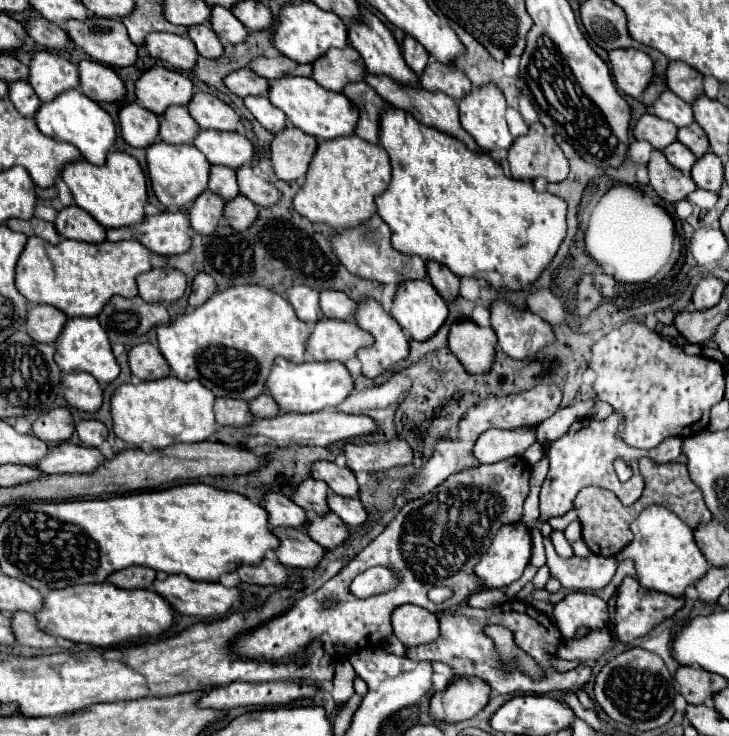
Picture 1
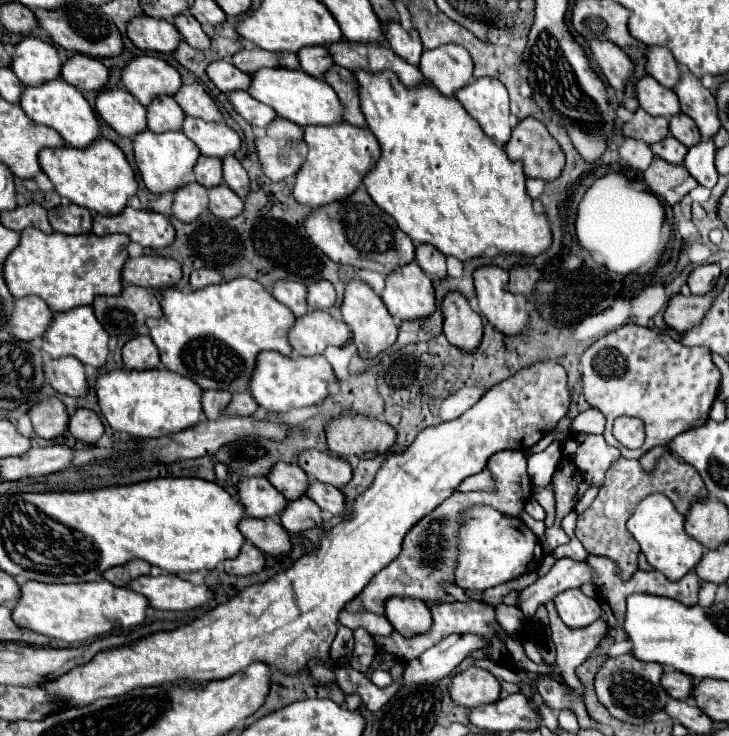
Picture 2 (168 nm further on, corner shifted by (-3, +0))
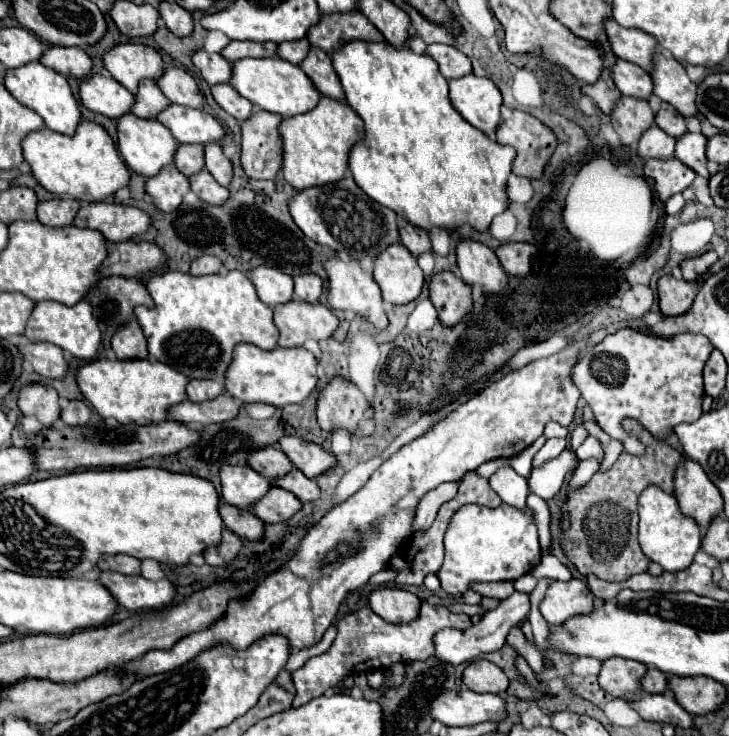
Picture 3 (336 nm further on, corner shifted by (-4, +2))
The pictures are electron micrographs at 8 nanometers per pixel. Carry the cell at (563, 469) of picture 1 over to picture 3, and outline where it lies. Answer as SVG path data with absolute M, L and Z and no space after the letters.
M588 436L588 438L580 444L580 448L576 450L576 454L578 454L580 460L592 458L592 456L596 456L596 458L602 458L602 456L604 456L602 446L600 446L600 442L598 442L594 436Z

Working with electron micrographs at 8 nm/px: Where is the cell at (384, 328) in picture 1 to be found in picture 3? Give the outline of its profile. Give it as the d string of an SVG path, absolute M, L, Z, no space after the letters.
M330 258L324 262L324 270L328 274L328 304L330 308L348 310L352 314L362 314L368 318L376 328L386 328L388 318L382 304L382 294L378 284L374 282L372 274L362 270L358 260L342 260L342 258Z

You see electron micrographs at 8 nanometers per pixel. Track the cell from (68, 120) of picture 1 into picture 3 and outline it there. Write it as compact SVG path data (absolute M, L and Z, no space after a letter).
M28 62L26 66L20 66L20 68L6 68L4 86L18 102L32 108L44 120L46 128L60 132L60 134L68 134L68 136L74 134L80 122L80 108L62 74L58 74L52 68L42 66L40 62Z

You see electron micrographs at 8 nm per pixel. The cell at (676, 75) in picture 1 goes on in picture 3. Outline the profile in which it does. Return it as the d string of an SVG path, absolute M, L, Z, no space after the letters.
M606 18L602 22L602 26L604 26L604 34L610 42L610 48L618 58L638 64L640 68L650 72L652 56L658 52L656 38L640 32L638 28L624 28L624 26L612 22L612 18Z

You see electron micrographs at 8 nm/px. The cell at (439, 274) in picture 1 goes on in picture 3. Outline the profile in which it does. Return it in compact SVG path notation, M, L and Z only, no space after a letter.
M410 222L400 224L400 242L402 242L402 244L404 244L414 256L418 256L420 252L432 250L432 246L430 246L430 238L428 238L428 232L422 230L422 228L412 226Z

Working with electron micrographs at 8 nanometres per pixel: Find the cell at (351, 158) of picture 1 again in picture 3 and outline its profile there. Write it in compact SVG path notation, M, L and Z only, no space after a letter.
M320 96L314 110L284 118L278 132L284 150L282 172L286 182L296 190L338 182L348 170L348 150L362 138L362 130L364 124L360 122L360 116L346 102L338 102L328 96Z

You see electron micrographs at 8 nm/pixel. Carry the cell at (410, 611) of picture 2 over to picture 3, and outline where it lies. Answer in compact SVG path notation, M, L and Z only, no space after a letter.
M380 586L368 594L368 606L386 622L412 622L416 618L416 596L400 590Z

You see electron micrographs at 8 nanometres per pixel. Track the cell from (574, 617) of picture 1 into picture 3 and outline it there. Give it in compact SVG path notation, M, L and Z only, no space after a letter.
M572 578L568 582L550 582L540 602L540 614L550 626L560 626L564 618L592 610L592 600L594 596L588 590L588 584L580 578Z

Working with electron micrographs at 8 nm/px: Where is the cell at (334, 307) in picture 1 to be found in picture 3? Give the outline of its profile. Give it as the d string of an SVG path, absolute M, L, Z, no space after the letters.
M304 272L294 276L294 294L296 298L304 302L318 302L318 296L322 292L322 278L314 272Z

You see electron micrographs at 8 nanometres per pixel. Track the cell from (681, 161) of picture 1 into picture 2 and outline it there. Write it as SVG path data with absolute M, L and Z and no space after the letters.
M669 136L667 140L659 142L659 144L653 144L651 146L653 154L671 162L671 164L683 164L685 162L685 154L687 154L687 146L681 144L679 140L675 140L673 136Z

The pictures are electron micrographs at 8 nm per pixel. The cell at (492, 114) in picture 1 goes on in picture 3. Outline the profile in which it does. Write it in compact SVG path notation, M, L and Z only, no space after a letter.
M466 74L462 78L450 80L448 86L450 102L458 110L458 114L494 140L496 126L500 124L500 104L502 104L502 94L496 88L496 84L488 78Z

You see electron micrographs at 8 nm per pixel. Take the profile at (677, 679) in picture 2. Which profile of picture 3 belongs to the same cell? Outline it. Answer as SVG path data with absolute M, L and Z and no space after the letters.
M648 668L646 674L640 680L640 688L644 692L650 692L650 694L660 694L660 692L668 692L668 684L666 682L668 682L666 674L660 674L660 670Z

